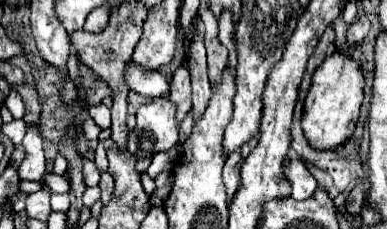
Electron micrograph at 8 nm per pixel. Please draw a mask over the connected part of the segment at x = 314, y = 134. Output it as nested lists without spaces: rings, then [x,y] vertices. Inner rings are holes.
[[[334,51],[322,67],[314,71],[312,87],[306,95],[304,101],[304,115],[302,115],[302,131],[308,143],[314,149],[320,151],[330,151],[330,149],[340,149],[354,133],[362,97],[364,97],[364,77],[362,69],[356,61],[352,61],[346,53]]]

